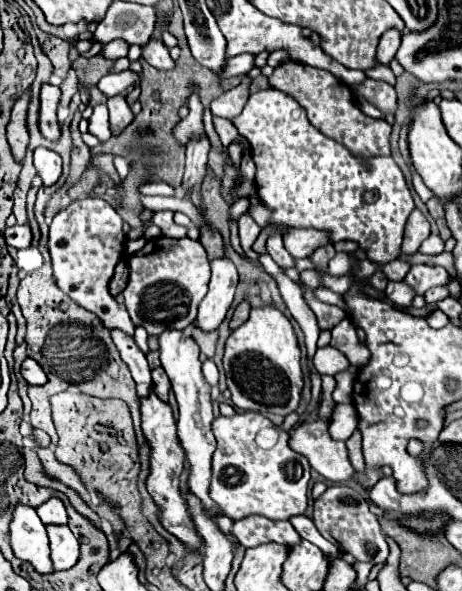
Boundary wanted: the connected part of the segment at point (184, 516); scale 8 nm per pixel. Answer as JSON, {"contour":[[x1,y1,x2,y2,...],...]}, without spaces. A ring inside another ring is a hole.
{"contour":[[151,389,147,397,141,399,141,427,143,433,151,445,151,475,147,477,147,491,155,499,155,503,161,507,161,523,169,533,179,537,183,543,187,543,191,549,201,549,201,541,191,525,191,517,187,513,187,505,179,493,179,483,181,483,181,473,185,465,185,453,183,447,177,439,177,429,175,429,175,417,169,407,169,403,161,401]]}

